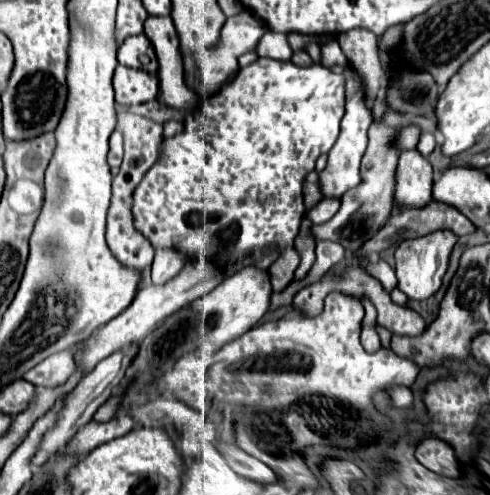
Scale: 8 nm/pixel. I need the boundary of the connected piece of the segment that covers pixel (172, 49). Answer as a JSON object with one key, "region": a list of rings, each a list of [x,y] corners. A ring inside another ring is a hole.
{"region":[[[147,16],[145,24],[143,24],[143,32],[145,36],[151,40],[153,48],[155,48],[155,54],[157,54],[157,62],[159,62],[159,70],[157,70],[157,76],[159,76],[159,100],[167,106],[173,106],[173,108],[179,108],[179,110],[187,110],[191,106],[197,104],[199,96],[187,88],[185,84],[185,72],[183,72],[183,60],[179,56],[179,36],[177,36],[177,30],[175,30],[175,24],[171,20],[171,16]]]}

